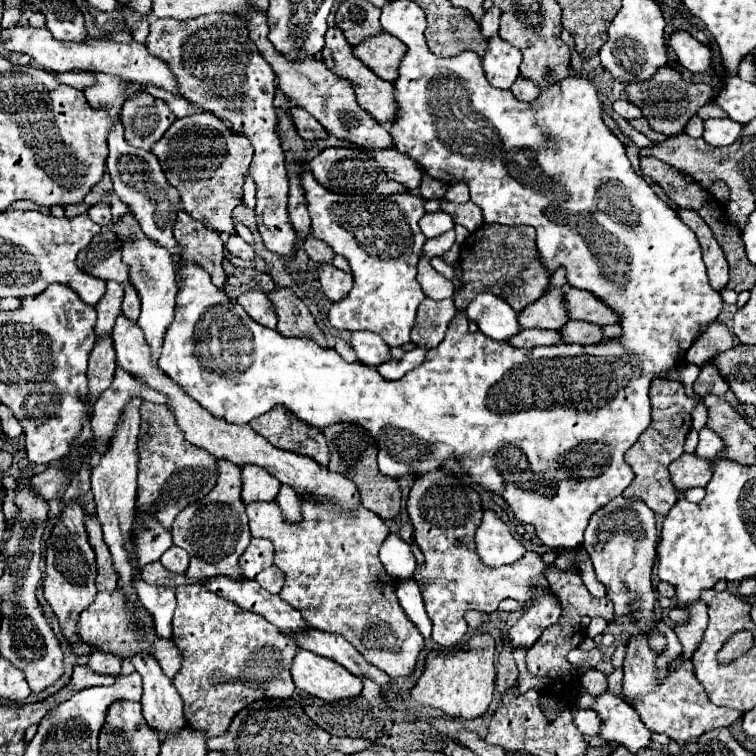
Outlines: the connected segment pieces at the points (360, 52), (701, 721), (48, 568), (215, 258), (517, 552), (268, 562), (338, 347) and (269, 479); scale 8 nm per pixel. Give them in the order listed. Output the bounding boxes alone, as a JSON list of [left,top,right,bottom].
[[353,31,407,81],[623,637,741,741],[43,503,97,655],[175,211,225,289],[475,511,526,567],[239,539,275,580],[335,339,361,363],[241,465,281,503]]

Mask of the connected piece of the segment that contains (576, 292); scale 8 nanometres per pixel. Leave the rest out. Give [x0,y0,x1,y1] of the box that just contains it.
[563,285,619,325]

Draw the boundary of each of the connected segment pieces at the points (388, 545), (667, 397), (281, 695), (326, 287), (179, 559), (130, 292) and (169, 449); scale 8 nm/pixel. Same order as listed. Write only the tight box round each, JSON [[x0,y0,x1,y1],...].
[[379,537,417,579],[623,379,697,515],[171,585,297,739],[319,265,353,303],[161,545,189,573],[123,281,139,321],[137,401,217,527]]

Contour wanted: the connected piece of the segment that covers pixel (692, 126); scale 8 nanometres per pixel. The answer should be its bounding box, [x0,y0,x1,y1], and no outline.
[685,115,703,137]

